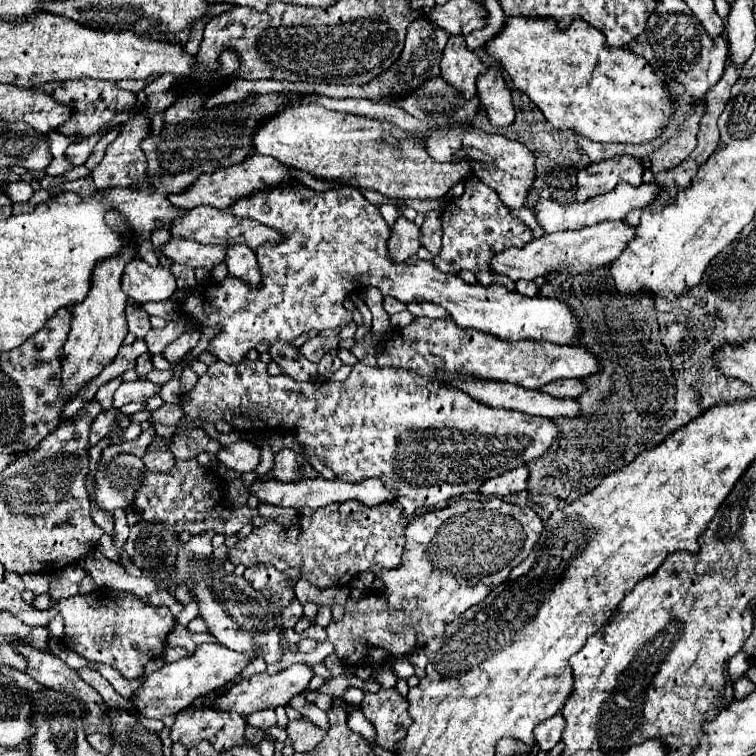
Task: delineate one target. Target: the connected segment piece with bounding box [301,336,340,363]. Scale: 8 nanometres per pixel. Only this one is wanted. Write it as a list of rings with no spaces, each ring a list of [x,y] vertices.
[[[337,336],[329,337],[329,339],[325,339],[325,337],[315,337],[315,339],[309,339],[305,345],[301,345],[301,353],[303,353],[307,359],[319,363],[325,353],[329,353],[333,347],[338,347],[339,342],[340,339]]]

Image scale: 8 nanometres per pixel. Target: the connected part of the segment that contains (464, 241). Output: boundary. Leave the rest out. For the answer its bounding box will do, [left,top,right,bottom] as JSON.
[433,177,533,289]

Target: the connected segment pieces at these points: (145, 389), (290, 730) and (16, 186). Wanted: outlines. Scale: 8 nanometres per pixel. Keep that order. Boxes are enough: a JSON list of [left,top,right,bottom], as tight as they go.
[[113,381,161,409],[286,717,325,753],[5,181,33,203]]

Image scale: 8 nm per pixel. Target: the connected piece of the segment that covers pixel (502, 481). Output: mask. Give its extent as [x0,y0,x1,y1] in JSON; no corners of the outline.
[481,465,529,497]

